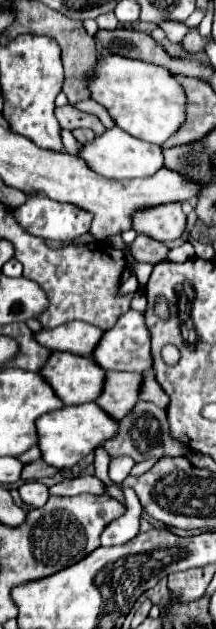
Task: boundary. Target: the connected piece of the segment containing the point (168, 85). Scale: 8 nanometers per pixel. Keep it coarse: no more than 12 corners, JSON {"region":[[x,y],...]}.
{"region":[[121,55],[87,87],[115,125],[161,145],[185,121],[165,67]]}

